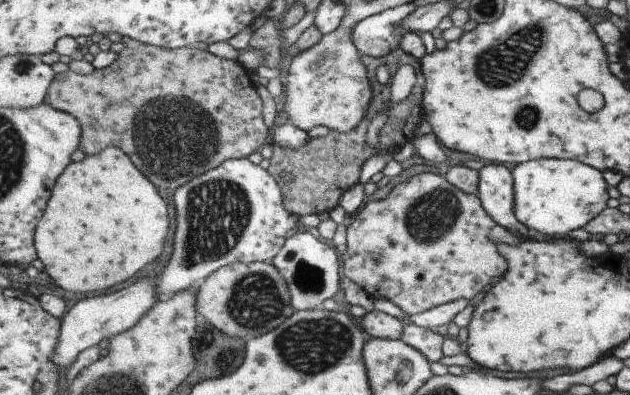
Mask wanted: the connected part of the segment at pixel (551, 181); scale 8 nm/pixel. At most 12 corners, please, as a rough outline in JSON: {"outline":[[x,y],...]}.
{"outline":[[545,158],[514,167],[515,213],[567,235],[609,206],[602,170]]}

